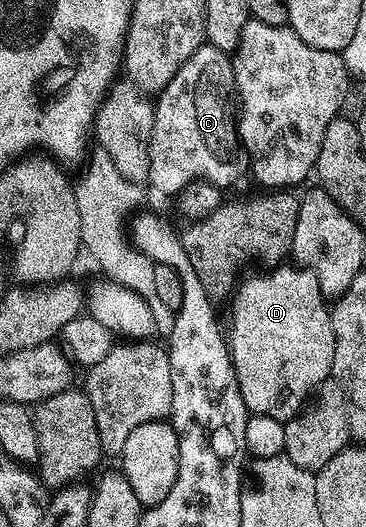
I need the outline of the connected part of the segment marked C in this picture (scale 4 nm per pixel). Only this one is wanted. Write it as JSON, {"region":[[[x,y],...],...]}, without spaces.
{"region":[[[204,45],[177,69],[173,81],[160,91],[154,104],[155,120],[151,134],[149,149],[149,173],[147,183],[155,191],[174,197],[182,187],[190,183],[213,183],[220,189],[226,189],[230,183],[235,183],[249,171],[247,149],[244,146],[237,126],[237,92],[235,89],[235,74],[231,64],[232,56],[216,47]]]}

